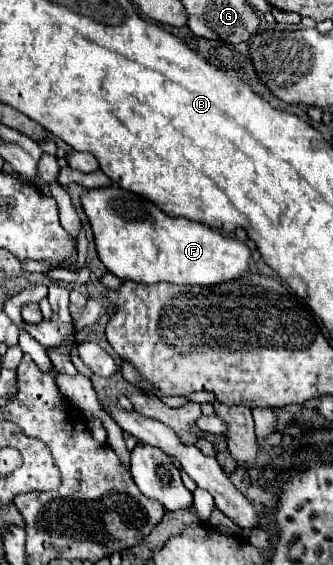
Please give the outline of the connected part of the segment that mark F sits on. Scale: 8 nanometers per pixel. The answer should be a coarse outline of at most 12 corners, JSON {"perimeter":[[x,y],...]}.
{"perimeter":[[117,185],[79,201],[101,263],[135,283],[217,285],[245,243]]}

